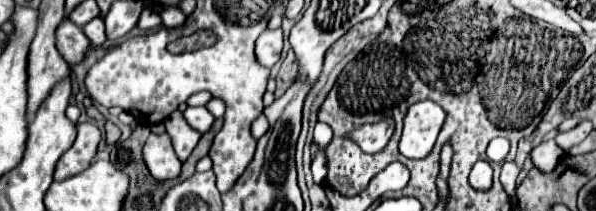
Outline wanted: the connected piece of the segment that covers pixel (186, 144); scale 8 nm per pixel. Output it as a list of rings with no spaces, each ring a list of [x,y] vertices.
[[[172,112],[166,120],[164,120],[164,126],[166,126],[166,132],[170,134],[172,138],[172,144],[174,144],[174,150],[180,158],[180,162],[186,162],[186,158],[190,156],[190,152],[196,148],[198,140],[200,140],[200,132],[196,132],[194,128],[190,128],[182,116],[182,112]]]

